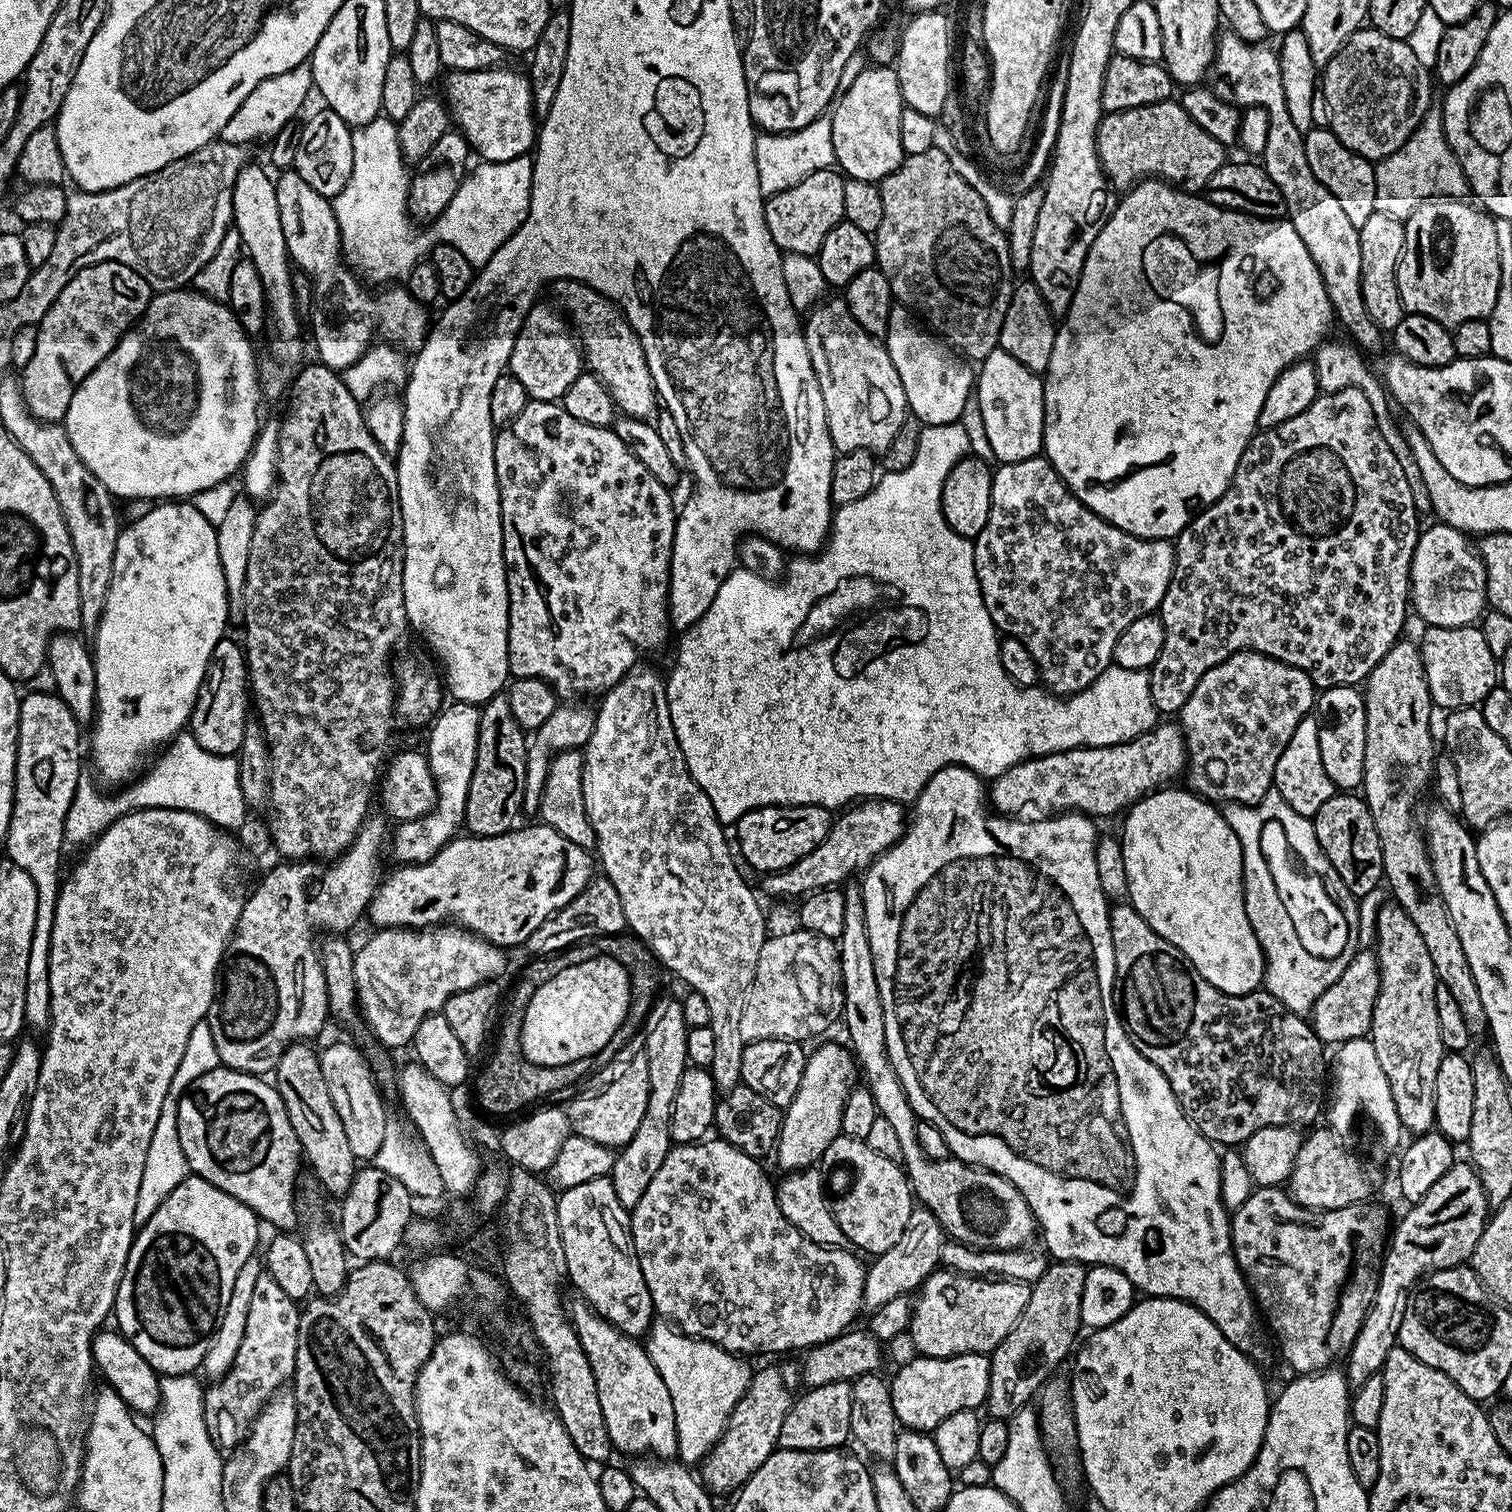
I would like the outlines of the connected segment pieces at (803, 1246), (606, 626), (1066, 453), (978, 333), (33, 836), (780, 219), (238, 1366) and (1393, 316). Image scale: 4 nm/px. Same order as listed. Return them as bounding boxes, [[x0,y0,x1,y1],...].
[[630,1138,865,1354],[494,399,677,702],[1042,178,1334,541],[874,148,1014,362],[7,691,82,1029],[764,168,845,256],[204,1274,301,1454],[1359,212,1406,330]]

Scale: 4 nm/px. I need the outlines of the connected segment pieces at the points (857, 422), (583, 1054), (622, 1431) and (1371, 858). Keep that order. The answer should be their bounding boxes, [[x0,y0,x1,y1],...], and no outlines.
[[802,299,909,454],[520,954,631,1066],[570,1302,678,1458],[1312,792,1383,898]]

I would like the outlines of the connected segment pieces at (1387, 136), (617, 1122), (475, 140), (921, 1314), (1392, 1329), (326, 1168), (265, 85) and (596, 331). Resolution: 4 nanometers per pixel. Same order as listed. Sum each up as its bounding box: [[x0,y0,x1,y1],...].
[[1318,26,1434,162],[566,1050,650,1150],[443,66,538,164],[912,1270,1030,1356],[1346,1162,1490,1389],[274,1042,358,1198],[219,62,314,145],[551,280,658,419]]

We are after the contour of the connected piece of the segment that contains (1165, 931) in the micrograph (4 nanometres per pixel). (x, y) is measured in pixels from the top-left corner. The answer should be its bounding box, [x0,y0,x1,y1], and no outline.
[1119,786,1265,996]

